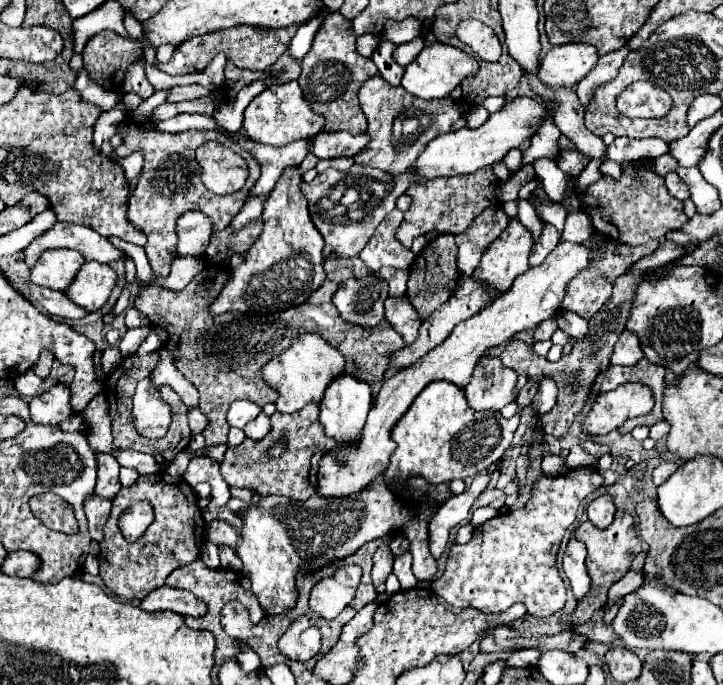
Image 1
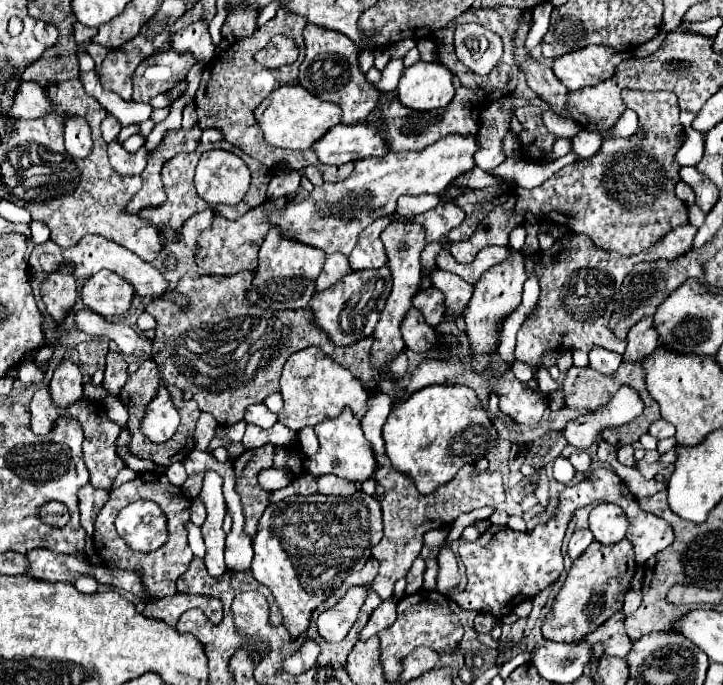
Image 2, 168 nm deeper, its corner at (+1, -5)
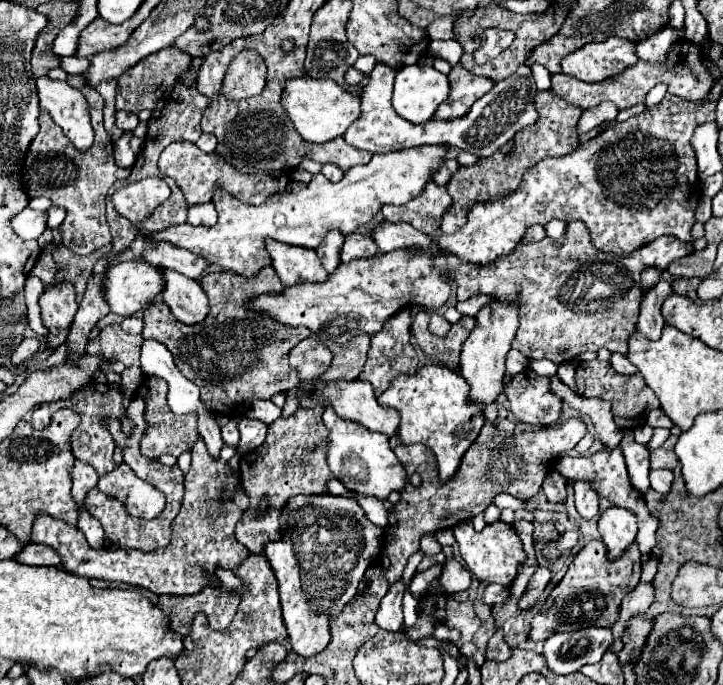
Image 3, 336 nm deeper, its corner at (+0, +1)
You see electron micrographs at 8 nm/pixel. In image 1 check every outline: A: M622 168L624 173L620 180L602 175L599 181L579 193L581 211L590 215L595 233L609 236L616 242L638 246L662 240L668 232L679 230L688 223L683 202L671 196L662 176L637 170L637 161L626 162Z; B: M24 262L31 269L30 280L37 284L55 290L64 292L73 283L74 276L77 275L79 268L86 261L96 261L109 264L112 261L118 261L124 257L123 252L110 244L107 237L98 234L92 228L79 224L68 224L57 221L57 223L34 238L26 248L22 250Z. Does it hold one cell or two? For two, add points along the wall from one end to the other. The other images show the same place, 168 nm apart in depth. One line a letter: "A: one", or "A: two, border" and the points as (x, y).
A: one
B: two, border (87, 260), (74, 249), (55, 247), (45, 250), (37, 258), (32, 268)

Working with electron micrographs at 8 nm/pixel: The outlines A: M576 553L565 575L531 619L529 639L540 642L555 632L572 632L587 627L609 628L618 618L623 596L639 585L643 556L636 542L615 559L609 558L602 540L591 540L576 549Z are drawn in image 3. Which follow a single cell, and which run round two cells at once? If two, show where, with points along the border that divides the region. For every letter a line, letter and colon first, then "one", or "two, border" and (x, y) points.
A: one

